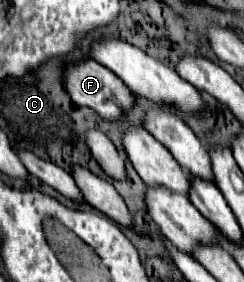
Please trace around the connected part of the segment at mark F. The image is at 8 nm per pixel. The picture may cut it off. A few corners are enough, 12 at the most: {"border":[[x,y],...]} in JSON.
{"border":[[94,60],[64,68],[74,104],[118,120],[130,88]]}

